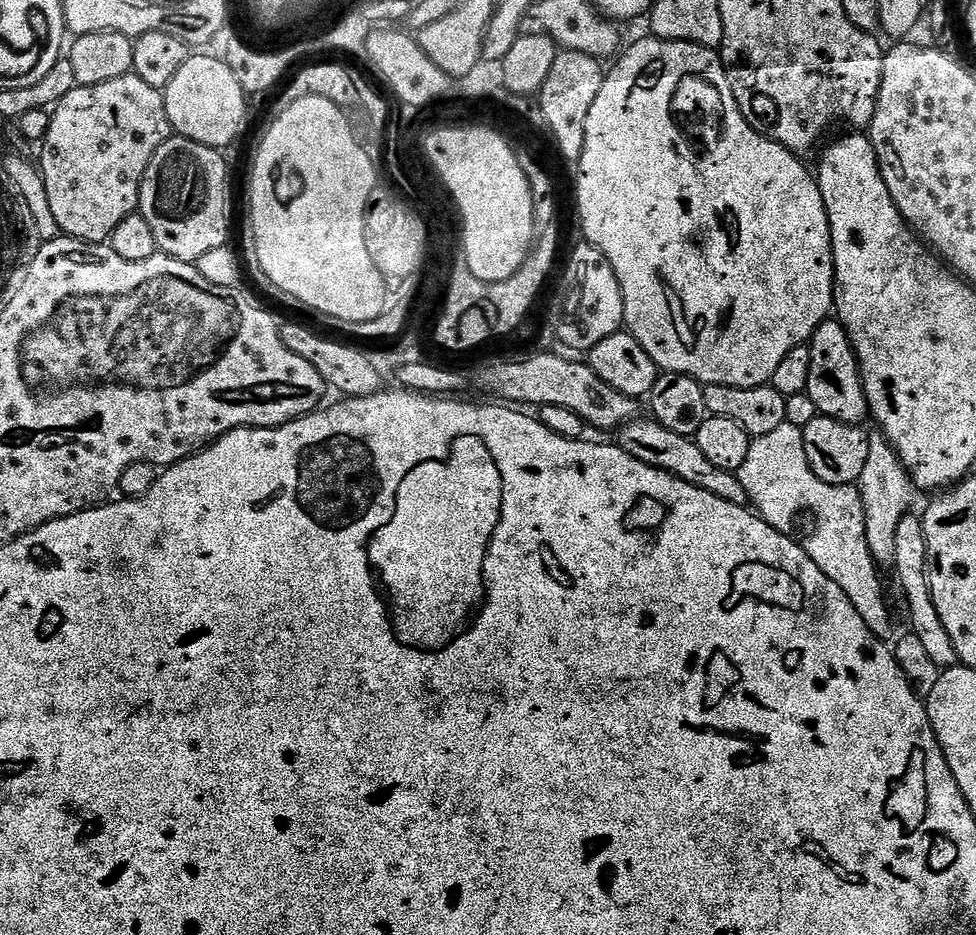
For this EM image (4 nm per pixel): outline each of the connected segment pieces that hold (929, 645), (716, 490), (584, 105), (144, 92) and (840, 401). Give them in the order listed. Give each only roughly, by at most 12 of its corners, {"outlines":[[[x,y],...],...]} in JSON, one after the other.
{"outlines":[[[905,514],[894,571],[908,620],[937,669],[957,667],[930,594],[924,521]],[[651,418],[619,429],[618,443],[726,502],[748,504],[735,472],[718,470],[693,437]],[[557,51],[538,93],[561,154],[580,159],[606,68]],[[135,74],[77,86],[38,152],[61,233],[107,241],[172,124]],[[840,321],[814,330],[809,398],[843,424],[869,419],[856,352]]]}

